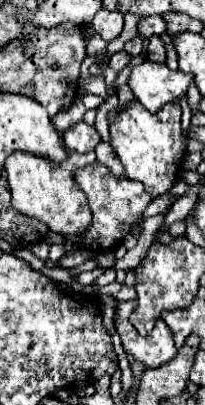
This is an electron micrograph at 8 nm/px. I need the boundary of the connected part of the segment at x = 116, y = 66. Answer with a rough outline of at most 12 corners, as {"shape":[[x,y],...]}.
{"shape":[[127,51],[111,55],[109,65],[121,71],[129,65],[131,55]]}

